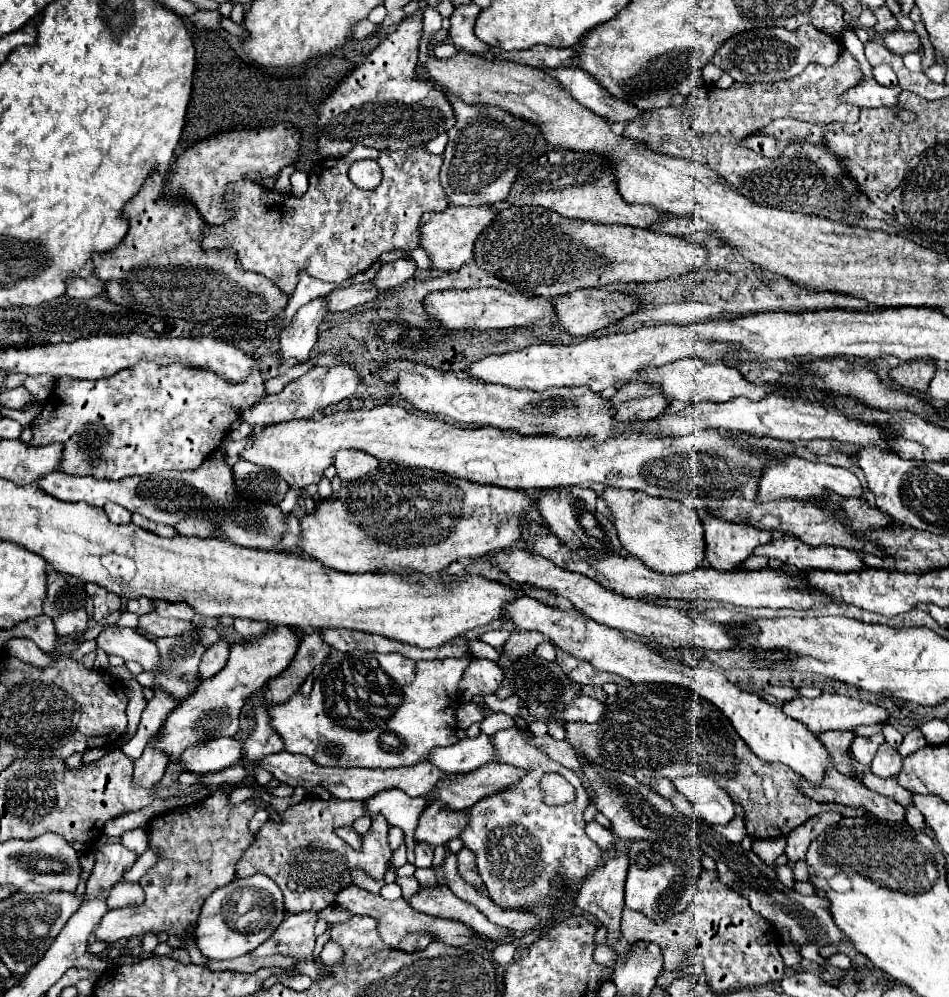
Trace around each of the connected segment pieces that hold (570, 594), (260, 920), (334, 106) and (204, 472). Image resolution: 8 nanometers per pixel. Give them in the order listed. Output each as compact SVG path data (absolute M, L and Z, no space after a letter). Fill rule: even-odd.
M510 550L510 552L494 554L492 562L500 570L504 570L514 582L552 590L552 592L564 596L566 600L570 600L576 610L580 610L588 618L596 620L598 624L606 624L620 632L628 632L636 638L646 638L646 640L662 644L666 648L694 646L694 648L702 648L706 652L724 652L724 650L734 650L734 646L736 646L734 638L728 632L728 626L724 626L724 624L718 624L718 622L712 622L706 618L692 618L684 610L676 610L670 606L656 606L656 604L648 604L642 600L624 598L612 590L598 586L594 580L590 580L582 574L566 572L566 570L558 568L556 564L552 564L550 560L546 560L542 556L534 556L526 550Z
M256 874L250 878L236 878L224 888L218 888L214 896L208 896L196 928L196 944L206 958L230 960L252 952L266 942L286 916L284 898L280 888L268 876Z
M422 10L404 18L396 30L356 66L318 108L318 150L324 158L348 154L356 144L378 150L406 150L426 144L438 132L454 126L456 118L446 96L414 74L422 40Z
M210 458L206 460L206 464L190 472L172 470L122 480L98 480L94 476L70 476L64 472L50 472L38 482L38 486L62 502L86 502L98 508L102 508L106 502L114 502L128 508L130 512L138 512L154 522L162 522L168 526L174 526L188 516L208 518L222 530L226 538L244 548L270 550L274 544L278 544L282 532L286 530L282 522L286 514L278 506L236 496L232 468L224 462L224 458Z

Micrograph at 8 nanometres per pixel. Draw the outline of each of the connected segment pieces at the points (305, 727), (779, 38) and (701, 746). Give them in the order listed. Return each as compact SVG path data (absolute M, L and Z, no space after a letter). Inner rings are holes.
M332 652L314 678L310 696L294 694L290 700L268 706L270 728L282 738L284 750L304 754L318 766L332 768L398 768L426 762L434 748L458 742L456 736L456 708L462 704L458 696L458 682L470 656L444 658L430 662L414 662L402 654L376 652Z
M776 26L752 28L750 32L740 32L726 40L726 46L712 56L712 64L730 74L736 82L780 82L798 76L812 62L832 66L842 50L840 38L824 34L814 26L802 26L794 32Z
M630 684L618 692L616 702L606 706L598 722L568 722L564 728L566 742L576 750L578 758L630 774L650 790L654 790L656 778L674 780L694 772L706 776L712 774L732 802L744 808L746 830L754 840L786 836L808 818L828 810L840 810L844 816L866 814L864 808L806 798L796 788L800 778L792 768L768 764L752 754L744 740L734 732L730 720L714 708L714 704L702 700L696 692L690 692L690 688L678 688L674 684Z

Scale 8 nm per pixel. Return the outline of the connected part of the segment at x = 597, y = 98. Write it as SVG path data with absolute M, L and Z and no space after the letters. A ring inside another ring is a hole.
M542 68L548 76L552 76L566 92L570 92L570 96L574 100L578 100L582 106L586 106L588 110L592 110L594 114L608 118L608 122L628 122L636 116L640 116L640 110L636 110L634 106L610 96L600 84L598 80L584 72L582 68Z

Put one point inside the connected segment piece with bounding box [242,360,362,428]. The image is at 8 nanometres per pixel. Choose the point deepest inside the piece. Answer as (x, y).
(323, 385)

